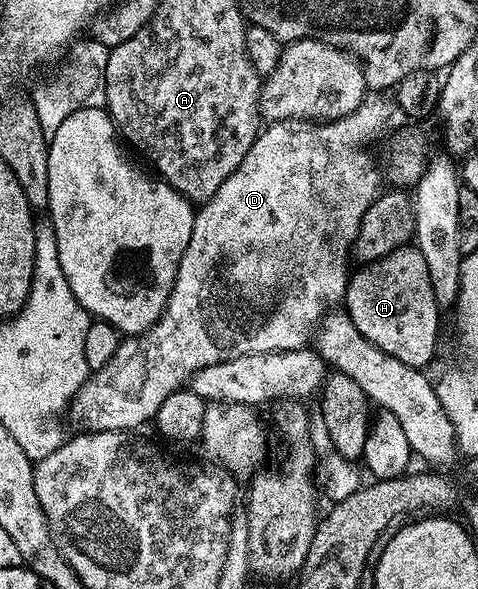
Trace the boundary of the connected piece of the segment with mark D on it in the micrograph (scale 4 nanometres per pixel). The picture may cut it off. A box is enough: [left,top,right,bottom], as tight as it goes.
[68,110,380,432]

